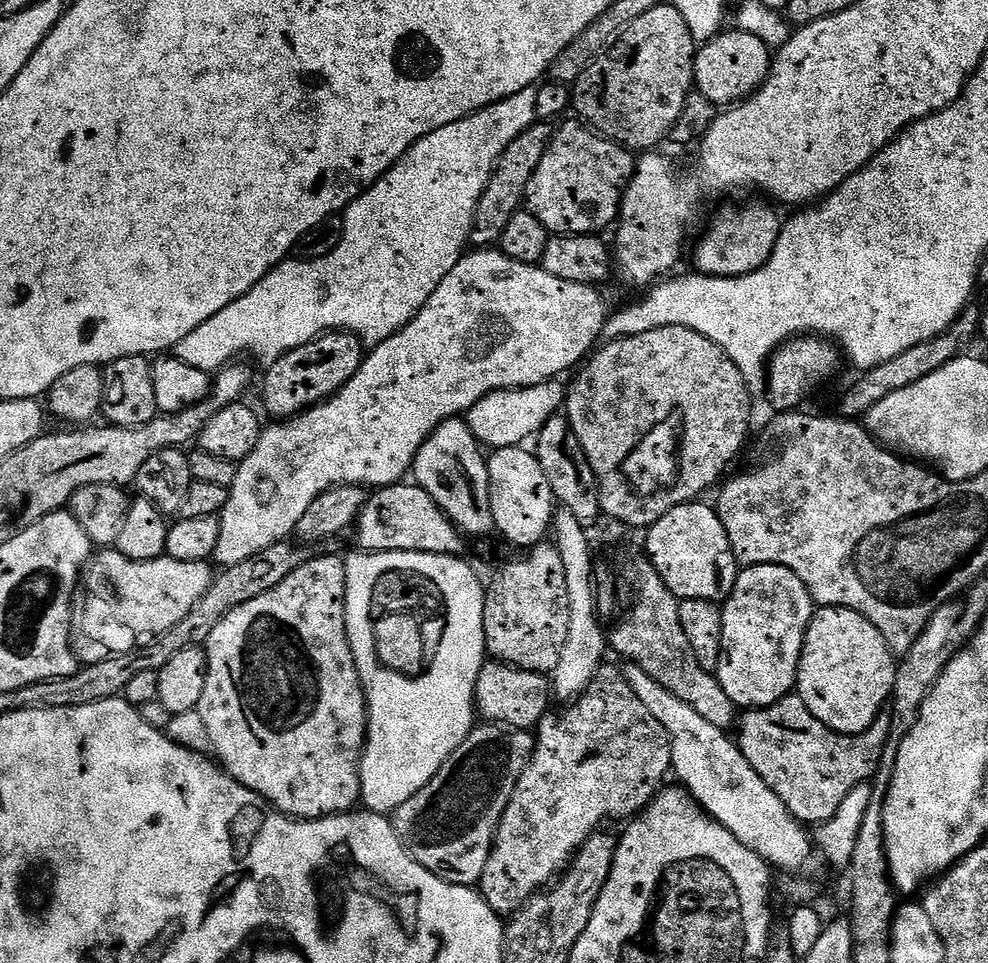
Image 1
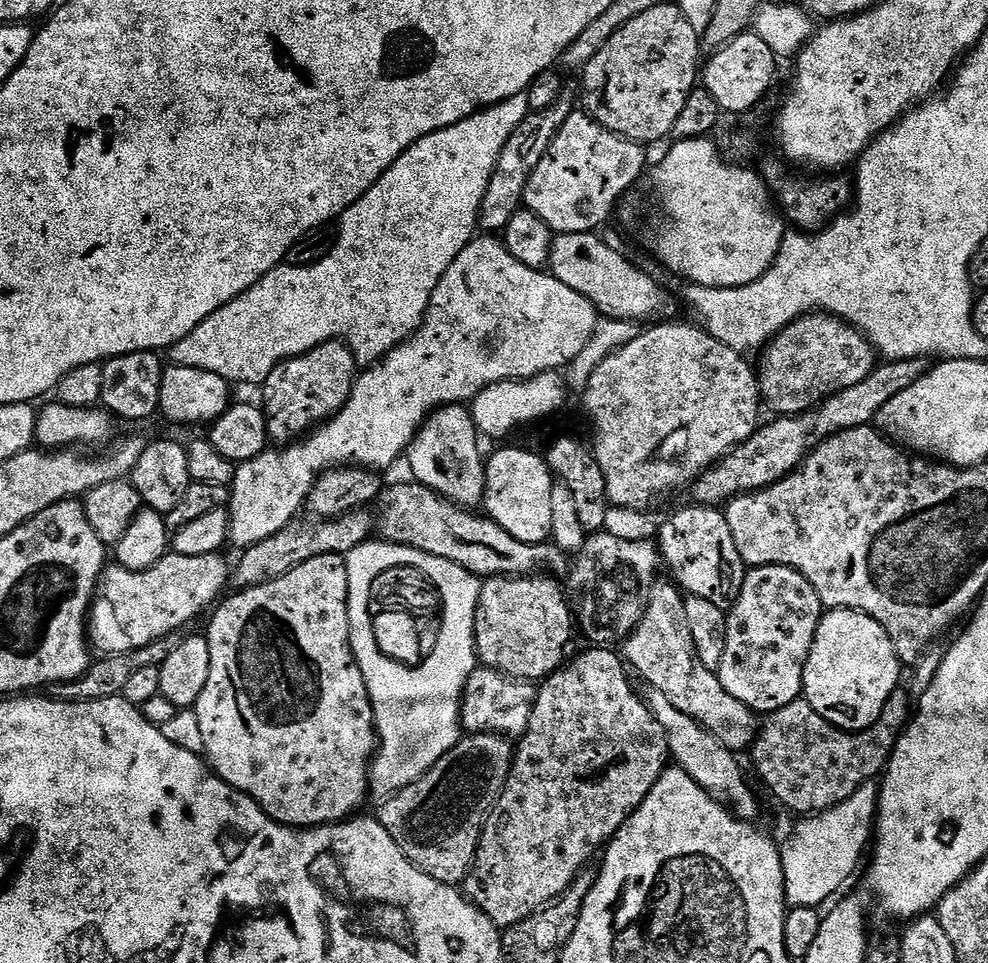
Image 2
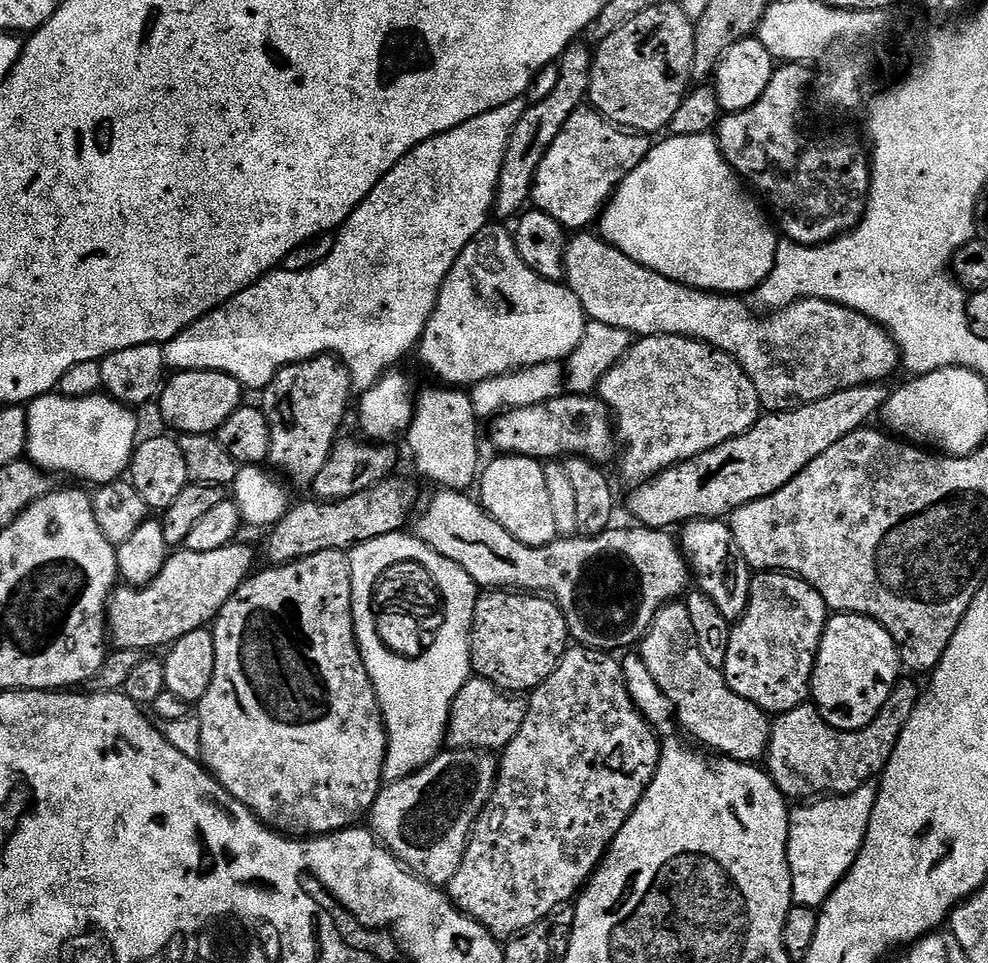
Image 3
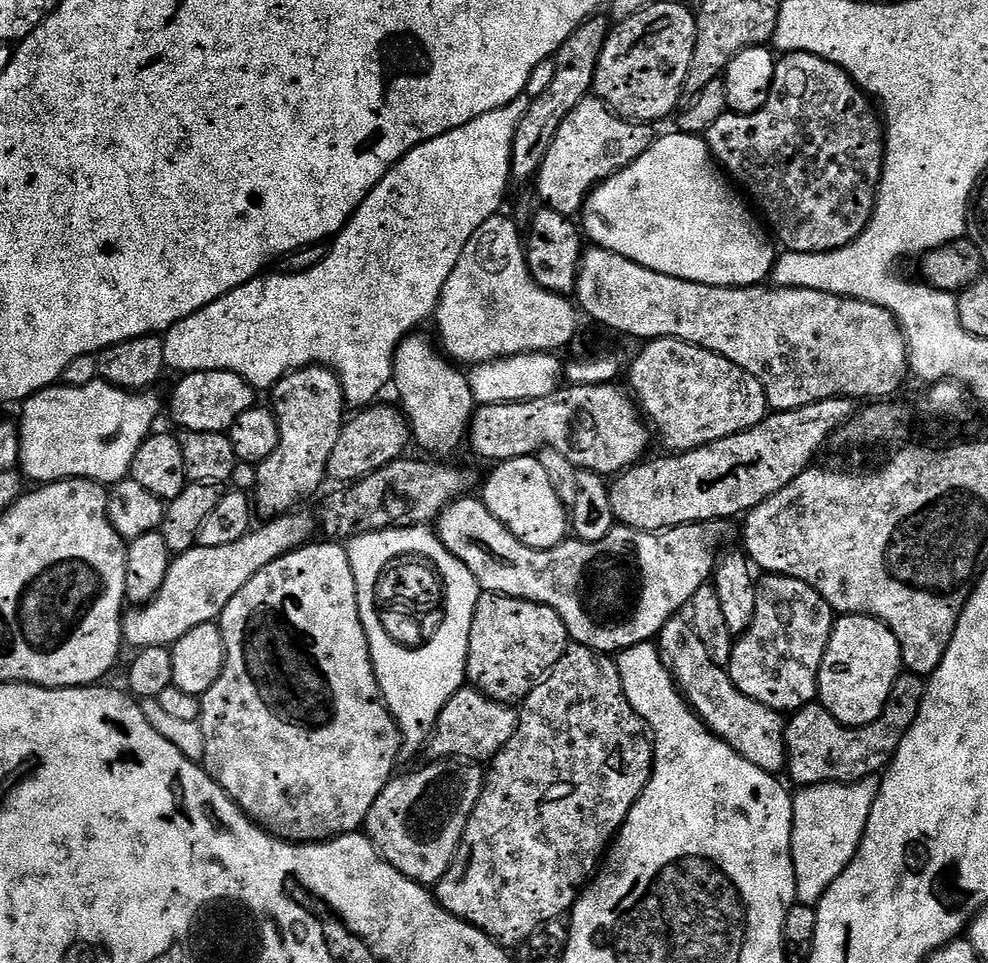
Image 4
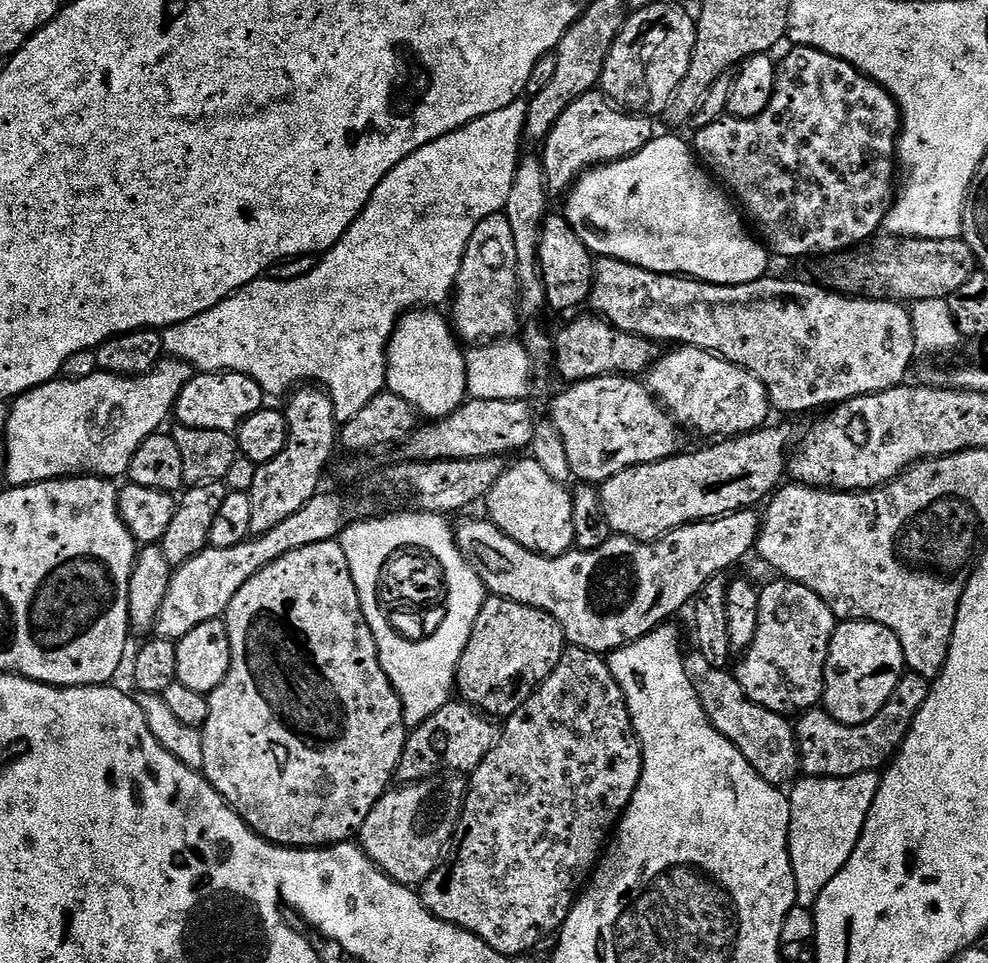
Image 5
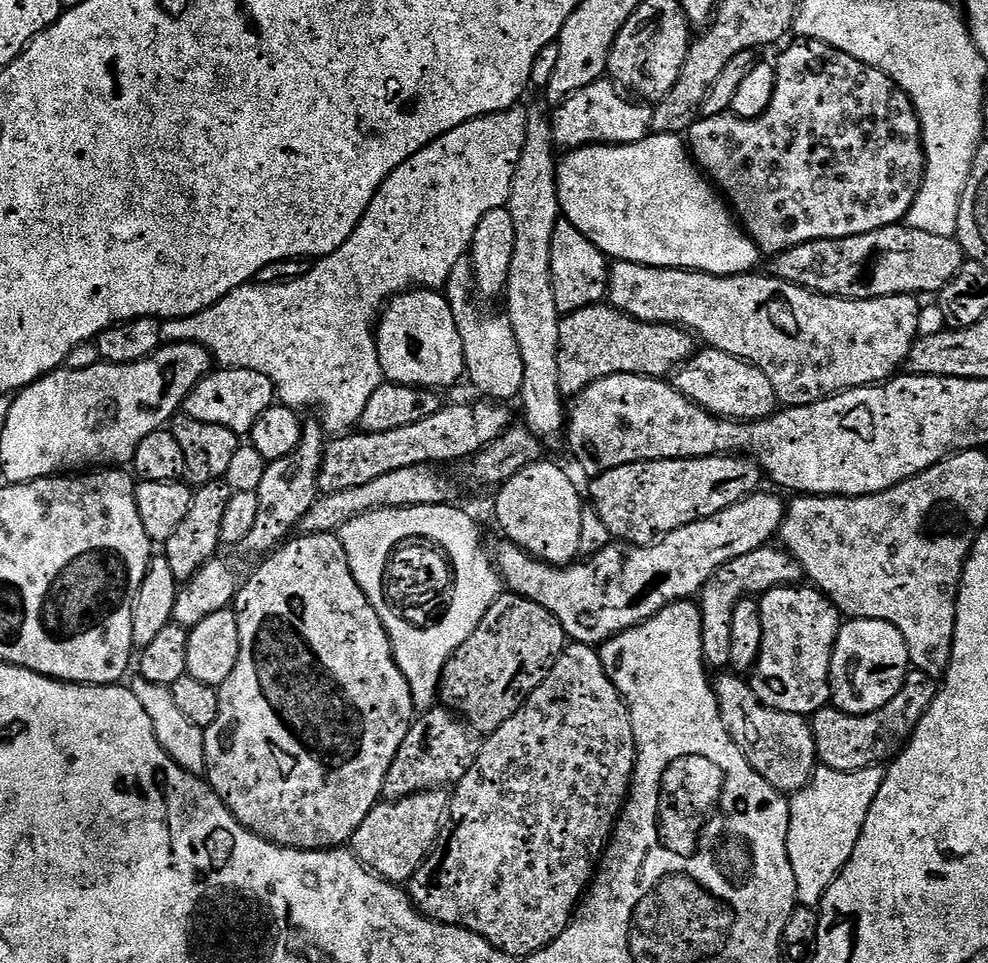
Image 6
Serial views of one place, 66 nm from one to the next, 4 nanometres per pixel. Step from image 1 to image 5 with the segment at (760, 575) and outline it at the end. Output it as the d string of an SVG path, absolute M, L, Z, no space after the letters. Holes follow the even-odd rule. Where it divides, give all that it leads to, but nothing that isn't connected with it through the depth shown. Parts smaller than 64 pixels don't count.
M776 578L773 584L763 585L758 606L758 634L754 634L754 642L739 657L740 665L734 668L734 675L742 690L755 704L771 712L800 714L817 707L824 699L826 658L837 623L830 606L826 606L826 602L822 602L814 590L783 578Z

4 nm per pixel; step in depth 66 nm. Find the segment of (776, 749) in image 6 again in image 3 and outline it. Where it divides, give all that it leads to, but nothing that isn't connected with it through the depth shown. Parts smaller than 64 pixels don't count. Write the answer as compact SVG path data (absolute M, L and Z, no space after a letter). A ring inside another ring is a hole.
M673 602L664 605L654 618L650 630L638 645L638 655L644 661L650 678L658 682L658 690L672 703L675 719L697 740L708 748L720 752L721 757L743 764L756 764L768 755L772 733L769 713L763 712L754 702L746 702L726 682L723 671L706 662L694 638L694 625L690 623L687 603Z

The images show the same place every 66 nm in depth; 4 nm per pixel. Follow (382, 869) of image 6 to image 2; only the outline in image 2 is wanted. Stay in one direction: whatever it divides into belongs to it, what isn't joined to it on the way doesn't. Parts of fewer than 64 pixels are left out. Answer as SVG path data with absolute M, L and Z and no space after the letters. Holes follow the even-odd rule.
M465 735L443 758L436 763L418 782L406 786L401 792L393 792L383 801L378 813L380 825L394 838L398 850L416 868L421 868L430 878L443 884L463 885L473 862L482 838L482 830L504 792L510 778L514 744L503 736Z

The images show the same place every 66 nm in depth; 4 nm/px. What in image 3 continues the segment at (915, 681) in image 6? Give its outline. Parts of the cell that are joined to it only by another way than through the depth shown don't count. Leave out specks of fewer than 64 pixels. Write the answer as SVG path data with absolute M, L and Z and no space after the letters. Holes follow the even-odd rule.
M907 678L897 680L895 686L892 687L892 693L886 706L882 706L882 710L876 715L874 722L870 722L870 726L866 726L862 730L853 732L838 730L834 726L830 726L822 718L820 711L808 702L789 712L779 713L772 720L772 733L766 757L768 775L776 783L780 793L792 802L808 802L813 798L827 796L845 796L858 790L858 786L875 781L883 773L885 766L888 765L894 754L894 746L898 746L898 738L902 738L902 730L906 730L906 722L910 722L910 714L914 714L914 710L918 706L921 695L921 685L918 686Z

